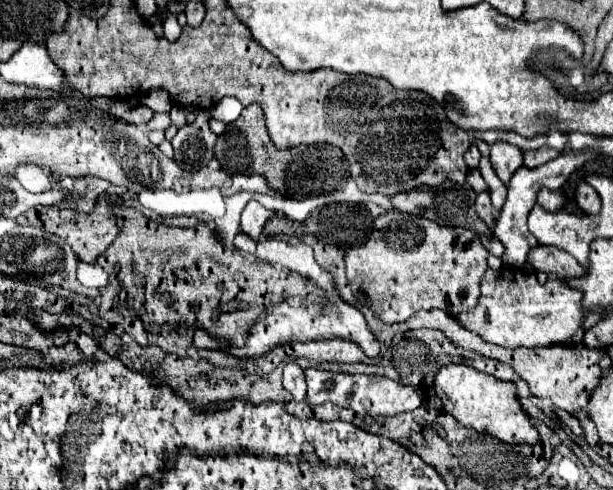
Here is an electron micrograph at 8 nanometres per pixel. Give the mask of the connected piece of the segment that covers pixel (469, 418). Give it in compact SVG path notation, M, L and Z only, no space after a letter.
M446 365L438 371L434 379L434 389L444 405L444 411L450 413L458 423L474 427L476 431L490 433L492 437L504 443L516 445L534 445L538 441L538 431L524 413L518 397L516 385L510 381L500 381L488 373L480 373L466 365Z

